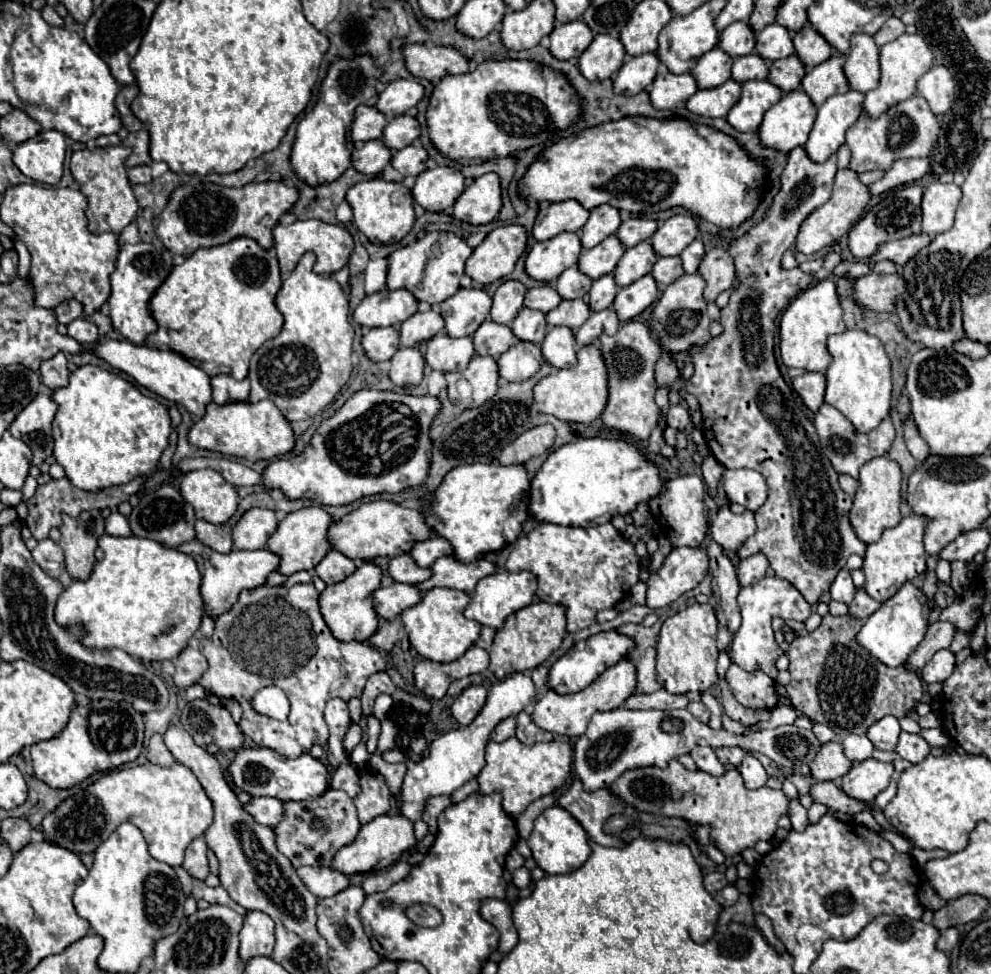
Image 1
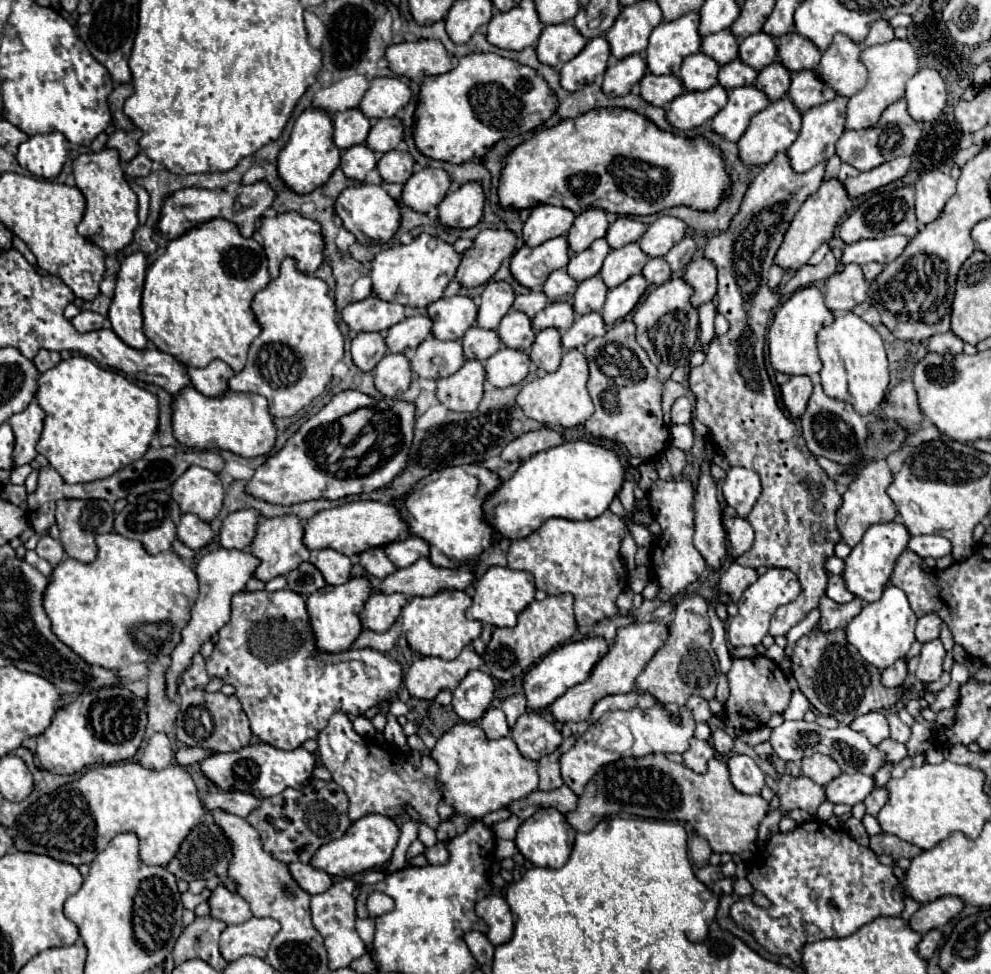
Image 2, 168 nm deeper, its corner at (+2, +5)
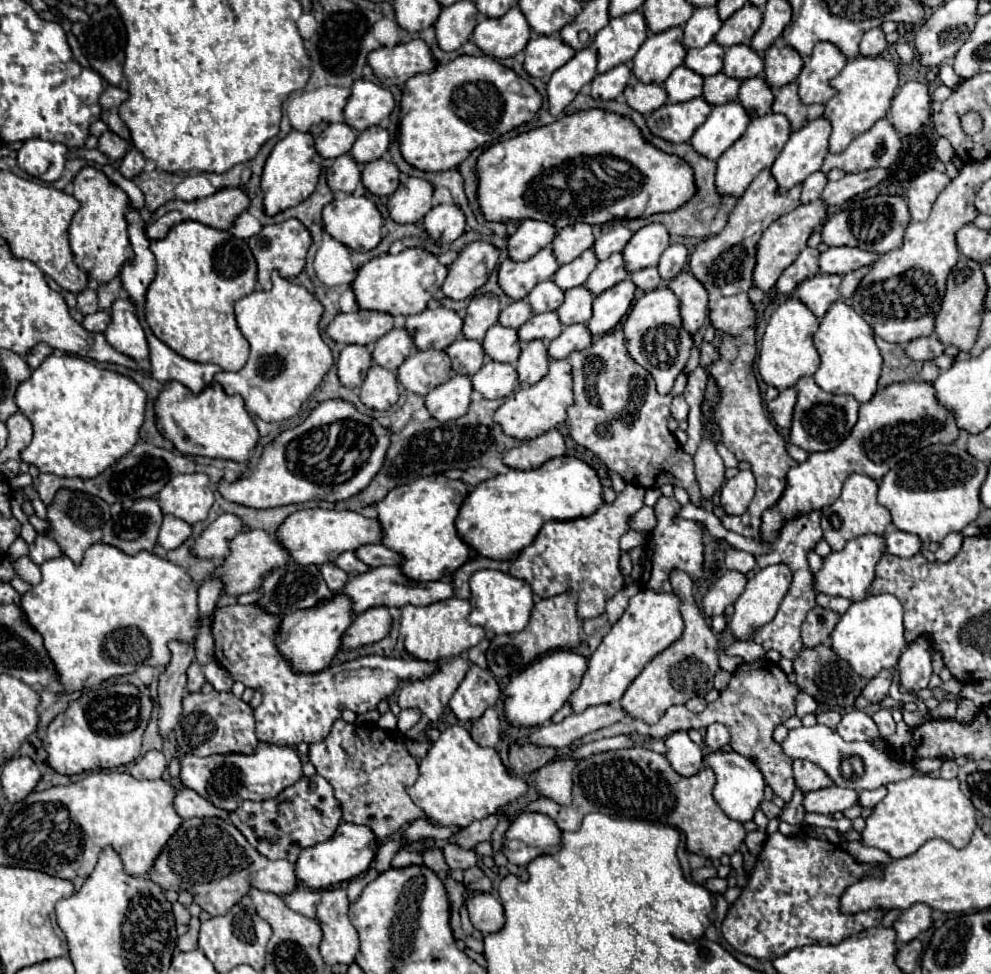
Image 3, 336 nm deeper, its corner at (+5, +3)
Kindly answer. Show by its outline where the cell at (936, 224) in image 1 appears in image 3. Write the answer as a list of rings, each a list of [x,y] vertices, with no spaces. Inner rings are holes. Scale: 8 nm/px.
[[[928,170],[914,178],[914,182],[908,188],[908,208],[914,222],[926,220],[930,216],[930,210],[938,198],[938,194],[950,184],[950,178],[942,172]]]

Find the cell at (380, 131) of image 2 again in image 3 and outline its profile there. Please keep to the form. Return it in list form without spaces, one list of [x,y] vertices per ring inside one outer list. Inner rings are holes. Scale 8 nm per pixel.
[[[382,126],[366,128],[358,140],[354,142],[350,154],[356,162],[372,162],[378,160],[390,146],[390,134]]]

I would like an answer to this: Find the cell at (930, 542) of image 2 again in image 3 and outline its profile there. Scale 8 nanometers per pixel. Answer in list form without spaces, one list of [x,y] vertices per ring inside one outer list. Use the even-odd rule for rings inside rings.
[[[892,532],[886,534],[886,552],[900,556],[900,558],[910,558],[914,554],[918,554],[924,548],[924,542],[916,536],[916,534],[908,534],[908,532]]]

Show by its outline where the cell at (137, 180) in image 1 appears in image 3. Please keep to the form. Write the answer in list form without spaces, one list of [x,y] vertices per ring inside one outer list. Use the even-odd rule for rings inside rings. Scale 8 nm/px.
[[[132,148],[122,160],[120,160],[120,174],[124,176],[124,178],[136,178],[142,170],[144,170],[144,164],[146,164],[146,160],[144,160],[144,156],[136,150],[136,148]]]

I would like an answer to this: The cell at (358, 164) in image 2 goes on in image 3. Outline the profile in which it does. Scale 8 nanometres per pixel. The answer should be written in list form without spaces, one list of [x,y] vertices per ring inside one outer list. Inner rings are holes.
[[[344,154],[344,156],[338,156],[334,160],[334,164],[326,170],[326,180],[328,180],[328,186],[330,190],[334,192],[346,192],[346,194],[352,194],[354,188],[360,184],[360,166],[358,162],[350,156],[350,154]]]

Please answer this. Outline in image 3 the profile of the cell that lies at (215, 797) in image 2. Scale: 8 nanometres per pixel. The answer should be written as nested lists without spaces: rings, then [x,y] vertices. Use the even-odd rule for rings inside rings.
[[[184,788],[176,794],[174,808],[182,818],[222,818],[222,820],[226,820],[230,814],[228,810],[214,806],[210,800],[206,800],[204,796],[200,796],[198,792],[188,790],[188,788]]]

